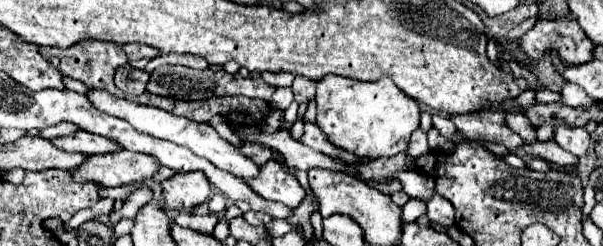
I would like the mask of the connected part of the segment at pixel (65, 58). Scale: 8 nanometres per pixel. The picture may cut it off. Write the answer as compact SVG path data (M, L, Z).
M90 39L86 43L76 43L74 47L68 47L68 49L40 47L40 51L66 77L78 79L78 81L86 83L86 87L90 87L90 89L102 89L102 91L108 91L110 95L124 97L124 93L118 91L116 85L114 85L114 73L116 73L116 69L124 66L128 62L126 53L122 51L122 45L116 45L116 43L94 43Z

